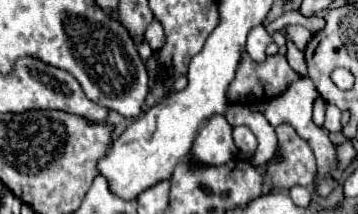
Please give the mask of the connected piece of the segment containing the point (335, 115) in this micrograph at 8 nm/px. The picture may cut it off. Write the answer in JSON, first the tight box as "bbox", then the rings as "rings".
{"bbox":[323,104,341,132],"rings":[[[327,104],[327,114],[325,114],[323,128],[327,132],[341,132],[341,110],[337,106]]]}

